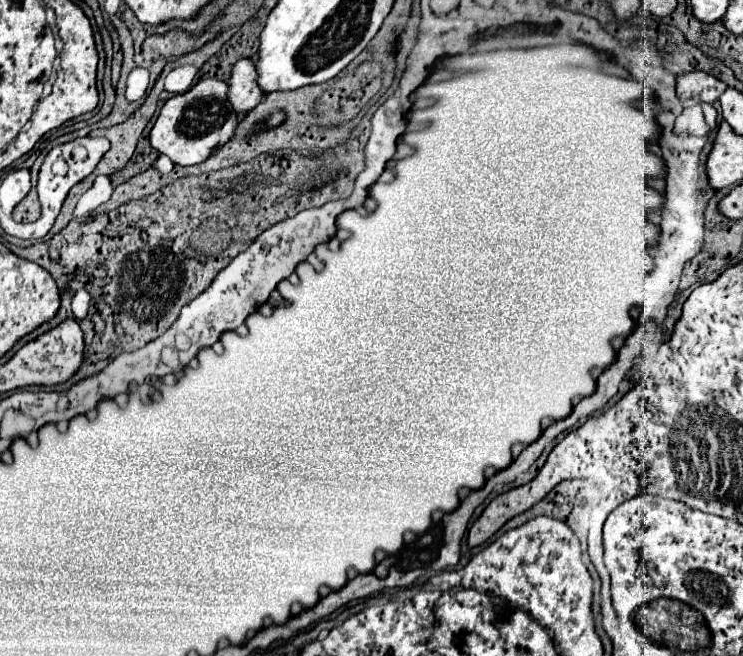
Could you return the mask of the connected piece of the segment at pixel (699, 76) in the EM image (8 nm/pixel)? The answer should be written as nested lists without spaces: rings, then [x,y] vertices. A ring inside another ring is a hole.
[[[693,71],[677,77],[677,97],[681,101],[693,97],[703,103],[715,103],[725,89],[727,85],[723,81],[705,71]]]

